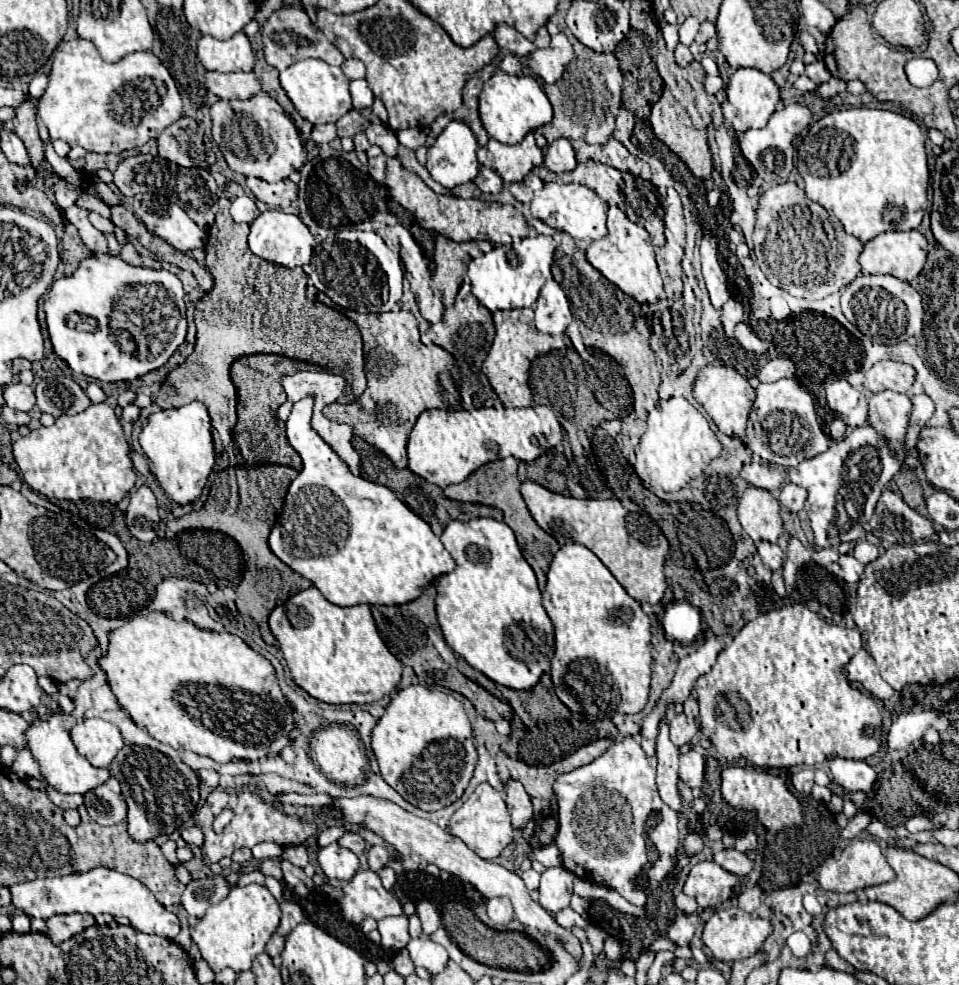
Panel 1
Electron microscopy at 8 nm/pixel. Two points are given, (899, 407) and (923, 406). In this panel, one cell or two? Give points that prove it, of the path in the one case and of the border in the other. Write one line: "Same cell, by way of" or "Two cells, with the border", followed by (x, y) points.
Two cells, with the border (905, 451), (906, 434), (909, 430), (909, 419), (913, 408), (913, 403), (910, 400), (910, 397)

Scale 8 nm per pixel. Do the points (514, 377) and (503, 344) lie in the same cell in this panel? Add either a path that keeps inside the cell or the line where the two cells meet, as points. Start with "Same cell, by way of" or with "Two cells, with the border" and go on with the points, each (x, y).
Same cell, by way of (514, 373)

